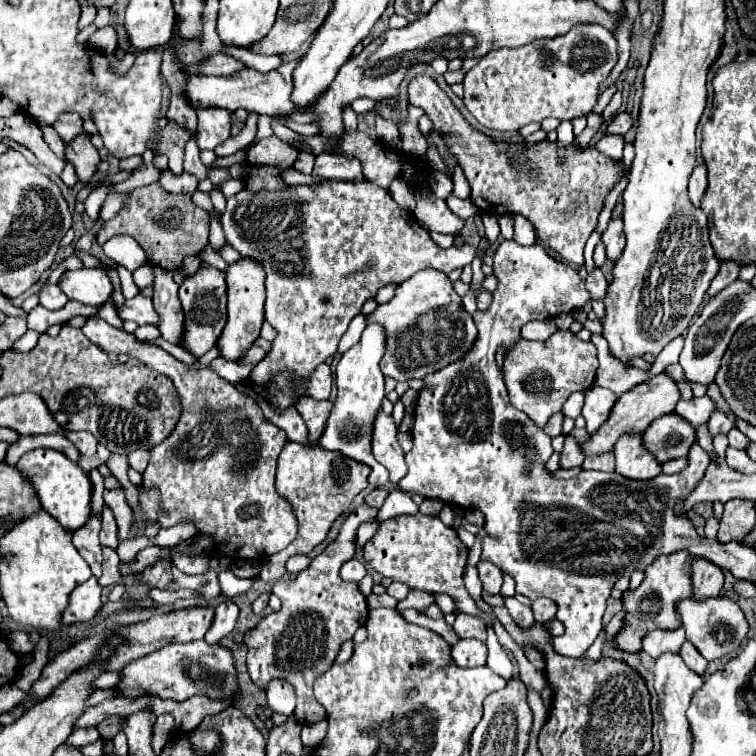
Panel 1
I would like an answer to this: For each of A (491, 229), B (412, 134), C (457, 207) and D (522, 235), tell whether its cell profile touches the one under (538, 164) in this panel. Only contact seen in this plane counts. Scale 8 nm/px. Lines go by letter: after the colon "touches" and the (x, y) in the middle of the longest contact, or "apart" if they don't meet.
A: touches (491, 213)
B: touches (418, 107)
C: touches (474, 204)
D: touches (523, 216)

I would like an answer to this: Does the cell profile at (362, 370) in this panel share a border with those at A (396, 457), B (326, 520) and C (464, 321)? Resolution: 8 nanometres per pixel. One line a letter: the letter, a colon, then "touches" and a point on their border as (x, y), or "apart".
A: touches (371, 448)
B: touches (350, 458)
C: touches (385, 343)

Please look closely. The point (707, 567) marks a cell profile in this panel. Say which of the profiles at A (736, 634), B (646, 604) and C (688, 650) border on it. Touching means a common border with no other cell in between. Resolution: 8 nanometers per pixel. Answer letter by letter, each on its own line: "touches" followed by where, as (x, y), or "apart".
A: touches (705, 598)
B: touches (692, 576)
C: apart

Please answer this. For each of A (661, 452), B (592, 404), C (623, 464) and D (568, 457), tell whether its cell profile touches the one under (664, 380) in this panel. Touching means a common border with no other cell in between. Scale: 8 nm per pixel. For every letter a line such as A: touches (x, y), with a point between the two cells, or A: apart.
A: touches (655, 420)
B: touches (606, 417)
C: touches (623, 435)
D: touches (582, 451)

